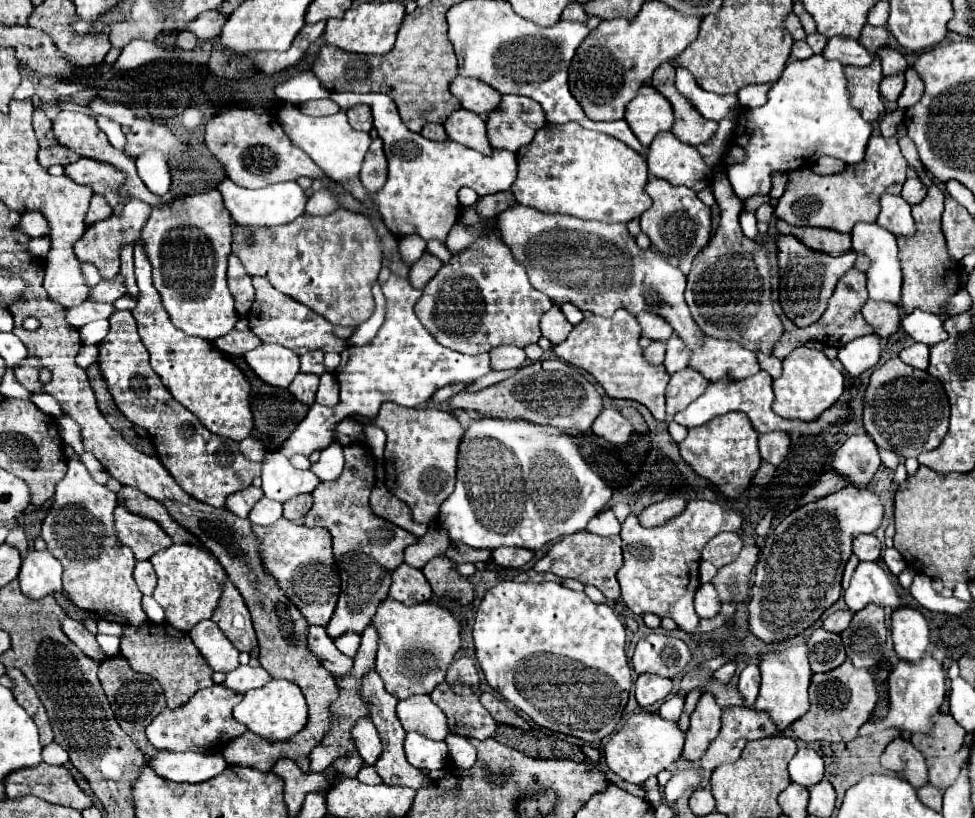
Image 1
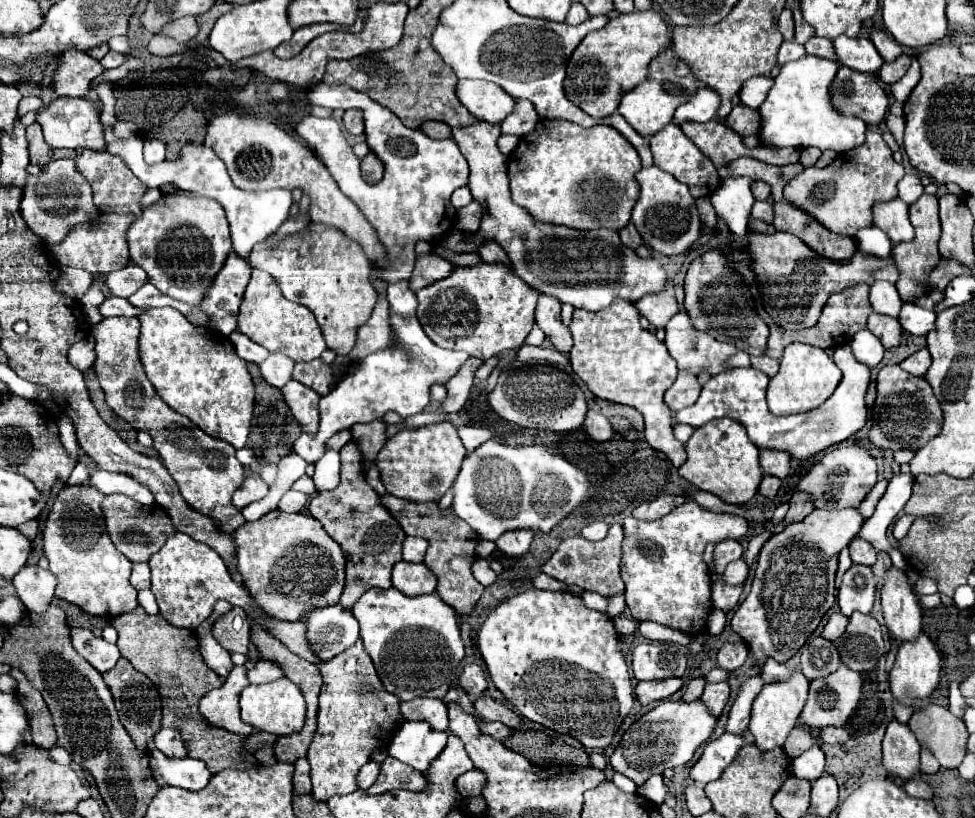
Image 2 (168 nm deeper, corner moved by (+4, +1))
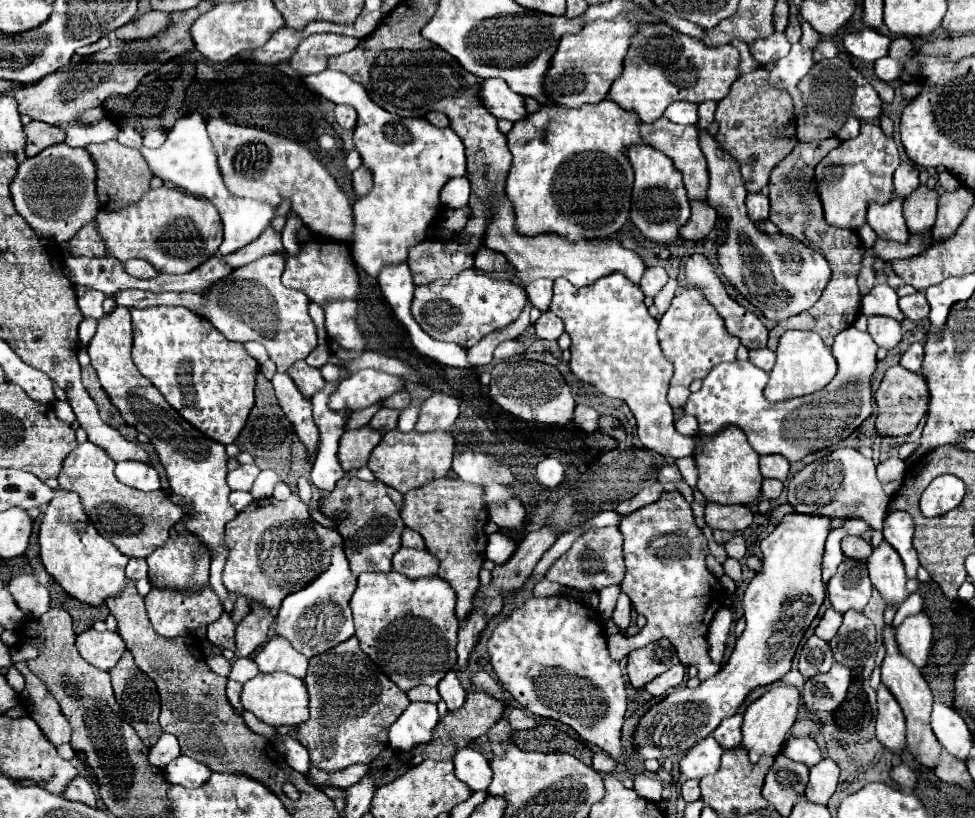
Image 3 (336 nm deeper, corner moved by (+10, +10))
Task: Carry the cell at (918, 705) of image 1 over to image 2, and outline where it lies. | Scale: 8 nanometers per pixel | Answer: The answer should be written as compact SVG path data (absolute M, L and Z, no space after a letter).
M926 633L910 645L900 645L894 669L890 671L890 689L894 697L912 705L912 697L926 699L940 679L940 653Z

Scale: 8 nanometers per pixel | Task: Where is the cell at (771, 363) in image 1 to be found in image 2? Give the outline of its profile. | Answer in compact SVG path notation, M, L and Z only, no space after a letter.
M766 355L752 357L752 367L764 371L768 377L774 377L778 373L778 365L780 365L778 359L772 359L772 357L766 357Z

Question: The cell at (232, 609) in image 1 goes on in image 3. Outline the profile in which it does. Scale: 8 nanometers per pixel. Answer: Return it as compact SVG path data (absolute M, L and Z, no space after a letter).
M224 612L216 622L208 624L208 640L218 646L218 648L228 648L234 650L234 632L236 632L236 624L230 616L230 612Z

